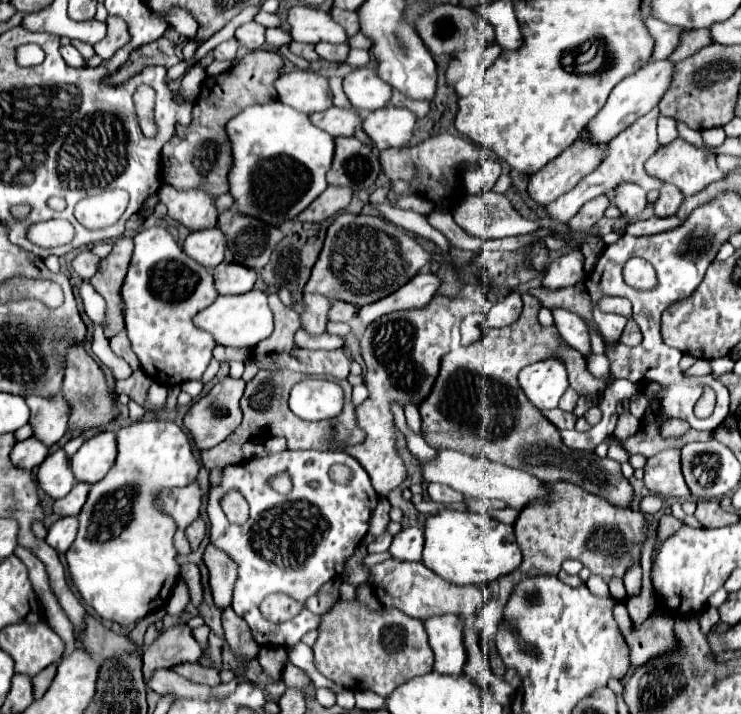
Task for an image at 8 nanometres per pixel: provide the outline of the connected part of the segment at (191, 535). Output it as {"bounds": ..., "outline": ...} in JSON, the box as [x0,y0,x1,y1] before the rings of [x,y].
{"bounds":[186,518,206,552],"outline":[[[198,518],[196,522],[192,522],[192,524],[186,528],[186,538],[188,538],[190,546],[192,546],[192,552],[198,548],[198,544],[200,544],[202,538],[204,538],[204,534],[206,534],[206,528],[204,528],[204,524],[202,524],[202,518]]]}

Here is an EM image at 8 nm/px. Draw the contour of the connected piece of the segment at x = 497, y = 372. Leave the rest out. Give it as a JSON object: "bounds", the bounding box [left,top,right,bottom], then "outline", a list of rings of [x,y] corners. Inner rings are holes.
{"bounds":[418,293,634,508],"outline":[[[528,293],[521,296],[523,311],[512,326],[486,328],[478,342],[460,346],[442,356],[440,374],[434,382],[434,388],[418,406],[422,416],[420,432],[424,440],[430,446],[450,448],[466,454],[472,454],[474,448],[474,454],[530,472],[532,476],[540,478],[540,482],[574,482],[584,490],[606,498],[618,508],[630,508],[634,490],[622,476],[620,462],[600,458],[598,466],[598,456],[594,452],[576,452],[564,446],[558,428],[546,420],[540,410],[522,394],[518,386],[518,372],[532,362],[544,360],[546,356],[558,357],[564,362],[570,387],[580,396],[601,395],[607,384],[588,371],[583,356],[563,341],[556,326],[540,326],[537,314],[541,305],[538,299]]]}

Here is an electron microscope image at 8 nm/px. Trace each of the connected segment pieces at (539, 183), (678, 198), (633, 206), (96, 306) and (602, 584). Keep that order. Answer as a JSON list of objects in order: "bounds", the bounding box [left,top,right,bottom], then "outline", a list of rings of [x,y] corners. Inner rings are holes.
[{"bounds":[530,142,606,206],"outline":[[[574,142],[558,158],[548,162],[540,172],[530,176],[530,198],[540,206],[548,206],[560,194],[572,190],[586,174],[590,174],[598,166],[604,148],[606,146],[590,146],[590,150],[582,150],[582,146]]]},{"bounds":[654,184,684,216],"outline":[[[664,184],[660,190],[660,198],[654,202],[654,212],[658,216],[674,216],[682,204],[684,196],[680,194],[680,190],[674,184]]]},{"bounds":[614,182,648,218],"outline":[[[632,182],[618,184],[614,188],[614,202],[620,208],[620,212],[628,218],[636,218],[648,206],[646,192]]]},{"bounds":[80,280,106,330],"outline":[[[84,280],[82,282],[82,286],[80,286],[80,296],[82,296],[82,300],[84,300],[84,310],[86,310],[86,314],[90,316],[90,320],[94,322],[94,324],[98,324],[102,330],[106,330],[106,302],[104,302],[104,298],[102,296],[98,296],[96,292],[94,292],[94,288],[88,284],[88,280]]]},{"bounds":[586,575,609,597],"outline":[[[591,575],[586,585],[594,595],[605,597],[609,594],[608,585],[600,576]]]}]

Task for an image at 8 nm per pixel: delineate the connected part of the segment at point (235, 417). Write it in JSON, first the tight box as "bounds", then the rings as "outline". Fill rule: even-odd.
{"bounds":[184,378,244,450],"outline":[[[224,378],[218,382],[204,398],[200,398],[196,404],[190,406],[190,410],[184,416],[184,426],[192,434],[198,450],[208,450],[222,442],[230,432],[236,430],[236,426],[242,422],[242,410],[240,410],[240,398],[244,394],[244,382],[234,378]]]}

